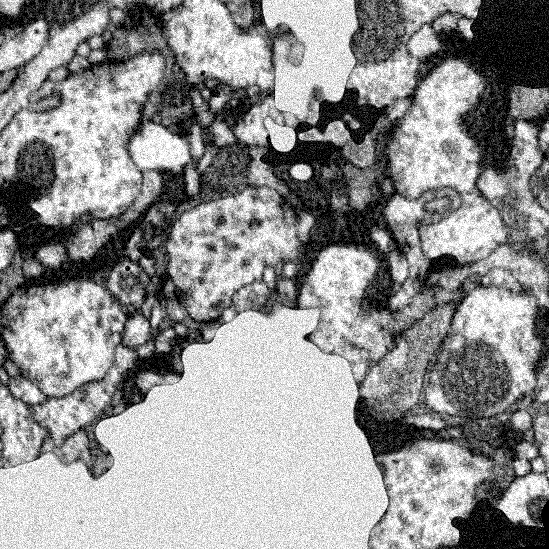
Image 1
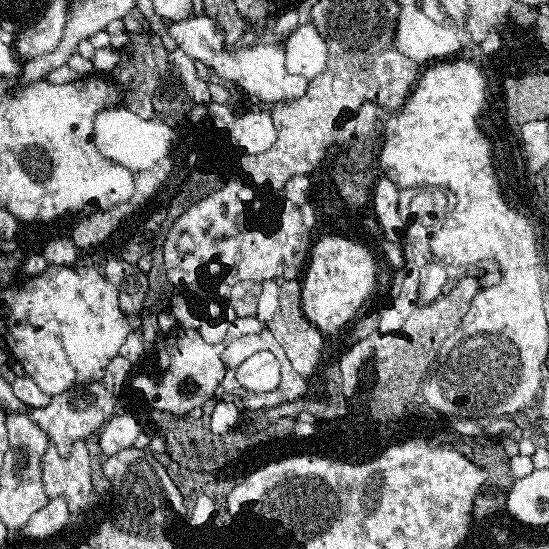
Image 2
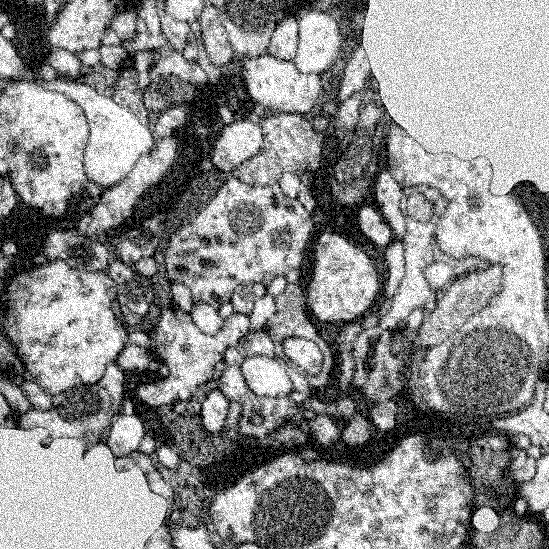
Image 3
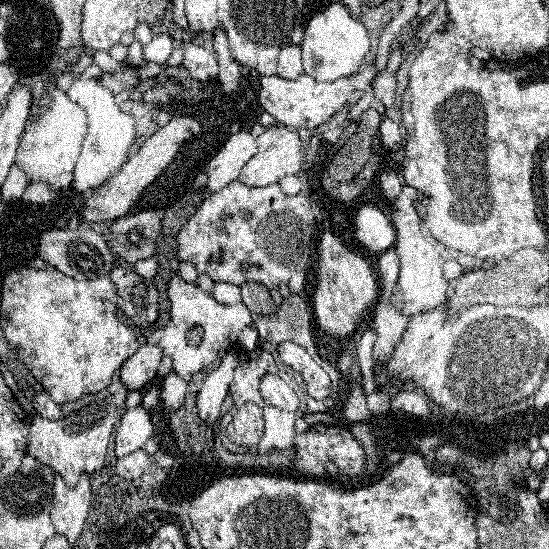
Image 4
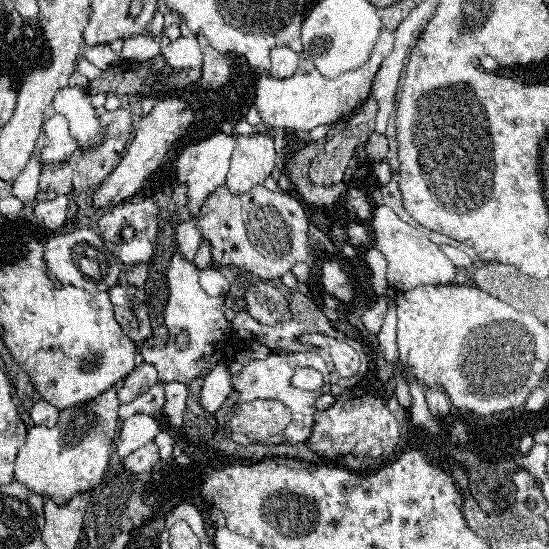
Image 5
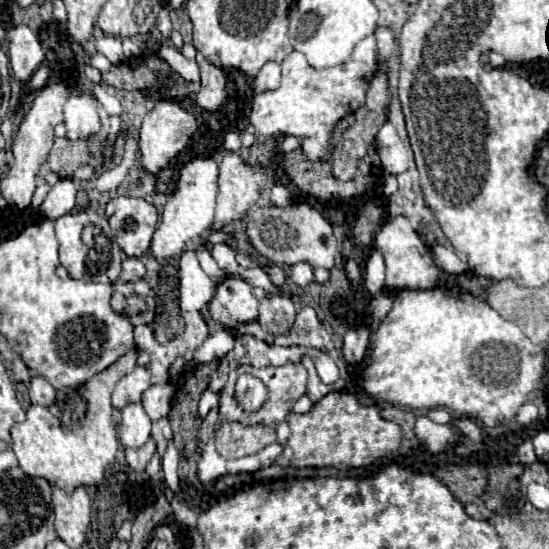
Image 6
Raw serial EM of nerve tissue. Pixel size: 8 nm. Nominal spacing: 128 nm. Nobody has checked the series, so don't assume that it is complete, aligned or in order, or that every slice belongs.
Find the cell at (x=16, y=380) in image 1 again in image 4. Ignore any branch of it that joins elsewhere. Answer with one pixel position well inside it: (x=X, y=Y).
(x=45, y=406)

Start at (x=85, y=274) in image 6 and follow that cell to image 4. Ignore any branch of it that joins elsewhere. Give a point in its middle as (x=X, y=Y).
(x=54, y=246)

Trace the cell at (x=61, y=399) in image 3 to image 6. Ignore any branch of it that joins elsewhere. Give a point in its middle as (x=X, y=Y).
(x=68, y=445)

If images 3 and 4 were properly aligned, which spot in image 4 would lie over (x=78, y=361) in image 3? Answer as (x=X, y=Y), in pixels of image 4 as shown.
(x=83, y=366)

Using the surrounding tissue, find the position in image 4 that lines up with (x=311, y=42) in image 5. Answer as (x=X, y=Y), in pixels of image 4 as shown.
(x=312, y=53)

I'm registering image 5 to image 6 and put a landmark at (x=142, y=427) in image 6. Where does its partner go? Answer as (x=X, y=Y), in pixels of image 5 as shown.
(x=149, y=426)

